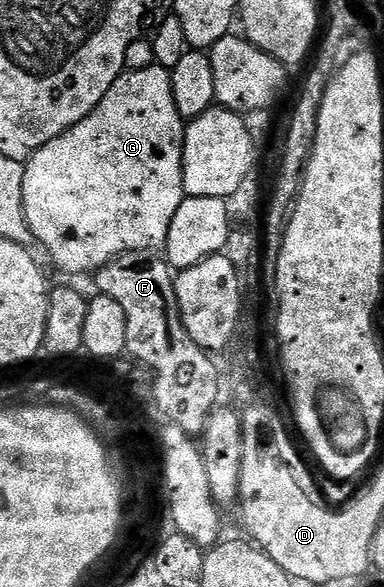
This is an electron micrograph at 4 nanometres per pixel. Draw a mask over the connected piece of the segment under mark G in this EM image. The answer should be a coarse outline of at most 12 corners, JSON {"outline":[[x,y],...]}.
{"outline":[[167,68],[121,72],[24,165],[64,272],[163,249],[186,199]]}

